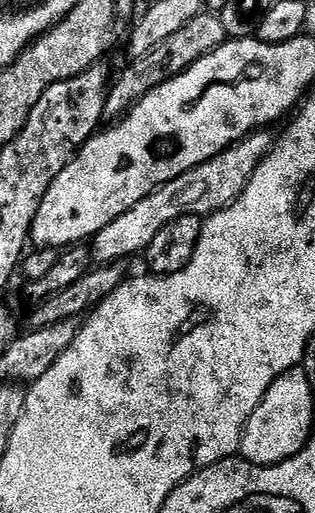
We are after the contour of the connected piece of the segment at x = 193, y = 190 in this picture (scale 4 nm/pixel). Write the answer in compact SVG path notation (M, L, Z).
M257 131L249 133L242 141L236 142L228 149L223 149L214 159L186 171L178 179L170 183L160 185L142 203L134 203L126 215L118 215L114 223L102 227L96 236L91 238L90 248L92 259L96 263L116 263L120 257L128 257L131 253L143 254L150 247L150 239L170 223L170 219L178 219L182 215L194 215L205 218L232 205L242 195L246 183L254 175L254 171L260 166L260 161L272 150L274 137L271 132Z

